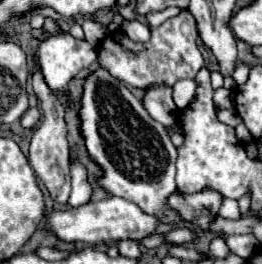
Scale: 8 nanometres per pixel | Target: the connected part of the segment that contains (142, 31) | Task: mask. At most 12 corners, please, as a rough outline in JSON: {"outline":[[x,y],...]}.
{"outline":[[137,20],[125,21],[123,32],[133,41],[147,42],[151,32]]}

